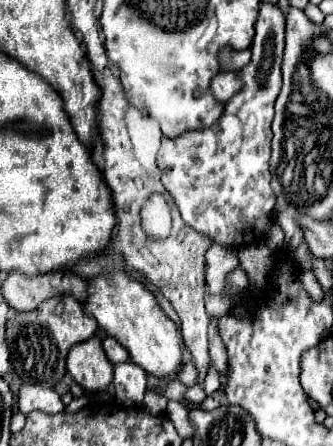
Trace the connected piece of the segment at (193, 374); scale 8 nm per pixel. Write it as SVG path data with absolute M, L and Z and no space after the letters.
M185 358L185 364L183 364L181 372L179 372L179 380L181 380L185 386L189 386L189 388L197 384L197 368L195 368L195 364L193 364L189 358Z

